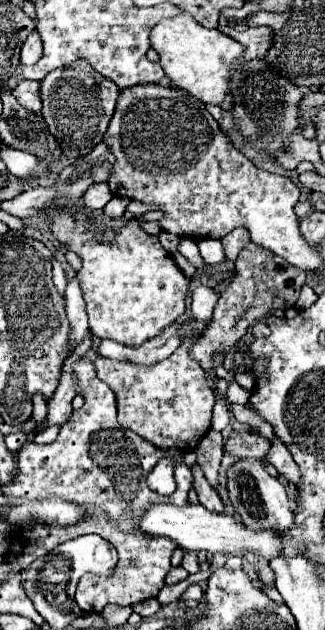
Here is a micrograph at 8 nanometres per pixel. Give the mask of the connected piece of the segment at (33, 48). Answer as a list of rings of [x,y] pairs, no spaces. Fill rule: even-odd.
[[[31,32],[29,38],[25,40],[23,48],[21,48],[21,64],[35,64],[43,54],[43,44],[39,42],[39,34]]]

